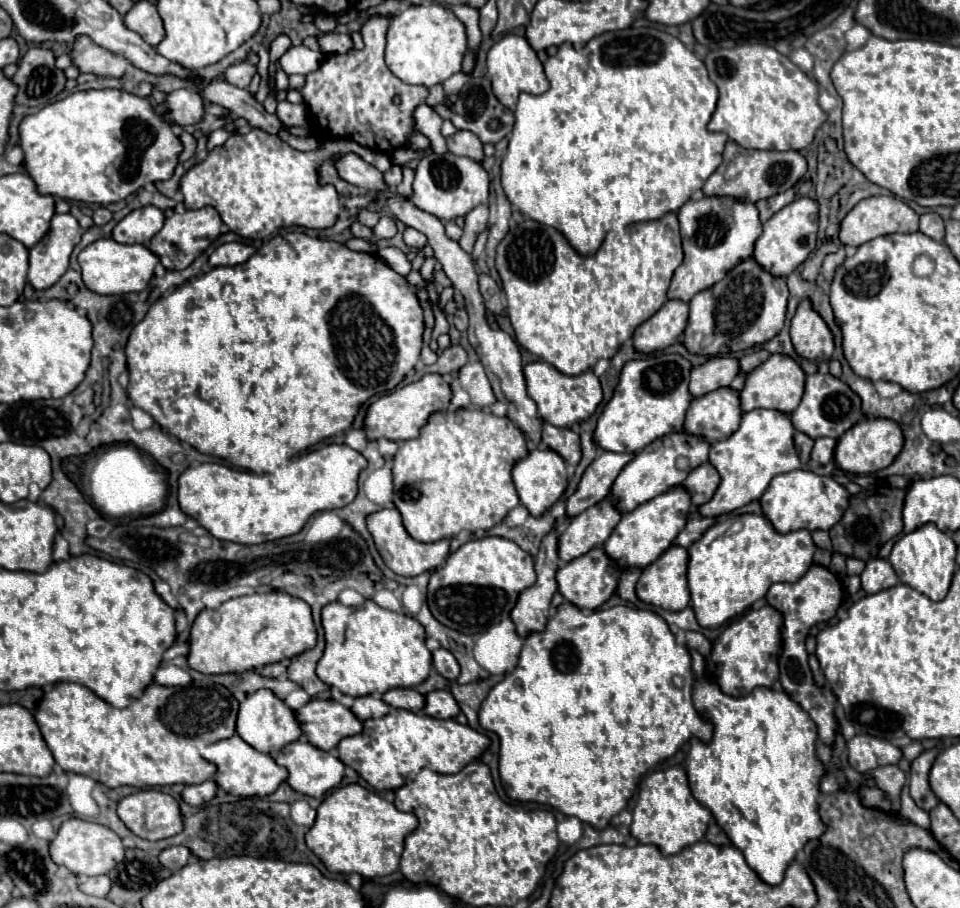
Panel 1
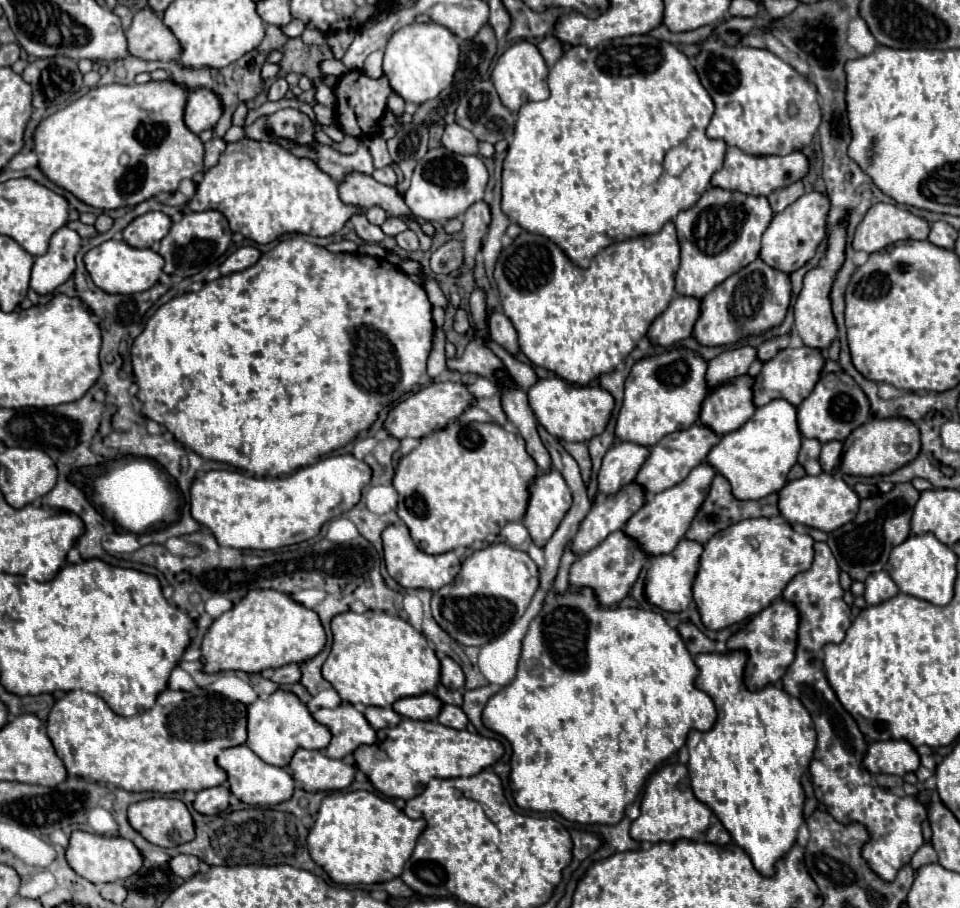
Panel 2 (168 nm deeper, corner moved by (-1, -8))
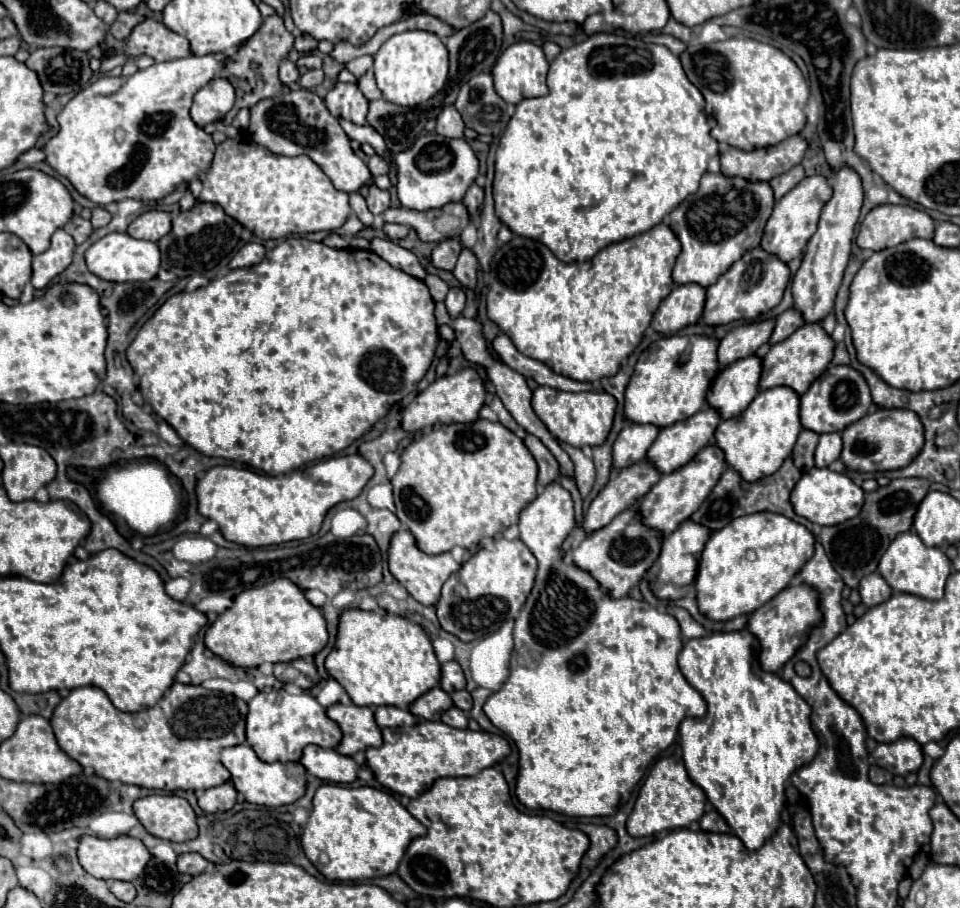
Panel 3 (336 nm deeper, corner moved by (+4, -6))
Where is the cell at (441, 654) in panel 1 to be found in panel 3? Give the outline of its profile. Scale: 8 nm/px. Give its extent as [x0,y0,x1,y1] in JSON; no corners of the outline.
[441,660,465,692]

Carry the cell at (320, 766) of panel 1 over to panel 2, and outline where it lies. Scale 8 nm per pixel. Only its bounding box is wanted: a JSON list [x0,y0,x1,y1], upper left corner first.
[288,750,356,792]

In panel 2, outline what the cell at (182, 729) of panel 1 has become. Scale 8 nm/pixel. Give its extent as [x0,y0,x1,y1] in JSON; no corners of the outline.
[46,688,246,792]

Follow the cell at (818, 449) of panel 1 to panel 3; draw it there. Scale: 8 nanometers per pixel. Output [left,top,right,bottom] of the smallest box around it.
[815,432,841,468]

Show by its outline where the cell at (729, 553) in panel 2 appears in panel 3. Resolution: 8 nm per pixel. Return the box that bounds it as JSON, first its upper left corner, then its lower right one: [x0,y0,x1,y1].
[695,512,815,622]

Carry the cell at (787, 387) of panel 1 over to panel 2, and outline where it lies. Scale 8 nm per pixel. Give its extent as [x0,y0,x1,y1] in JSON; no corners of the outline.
[752,348,824,406]

